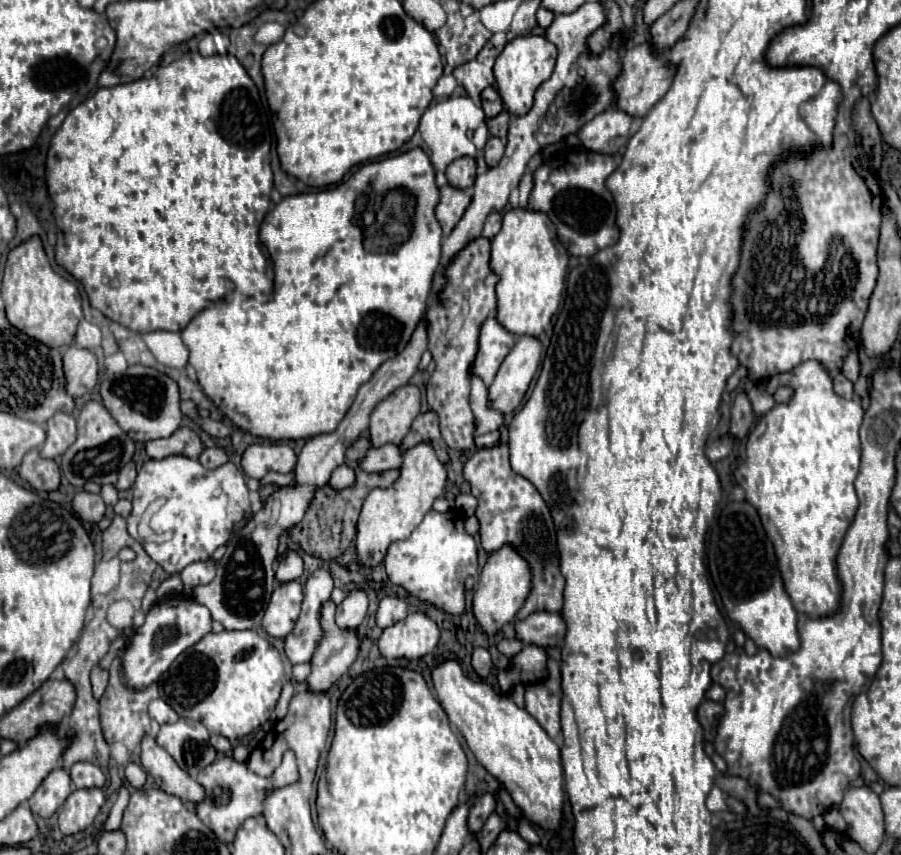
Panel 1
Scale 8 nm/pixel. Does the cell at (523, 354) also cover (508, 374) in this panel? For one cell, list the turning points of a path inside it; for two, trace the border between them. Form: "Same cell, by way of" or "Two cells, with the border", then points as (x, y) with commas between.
Same cell, by way of (513, 365)

